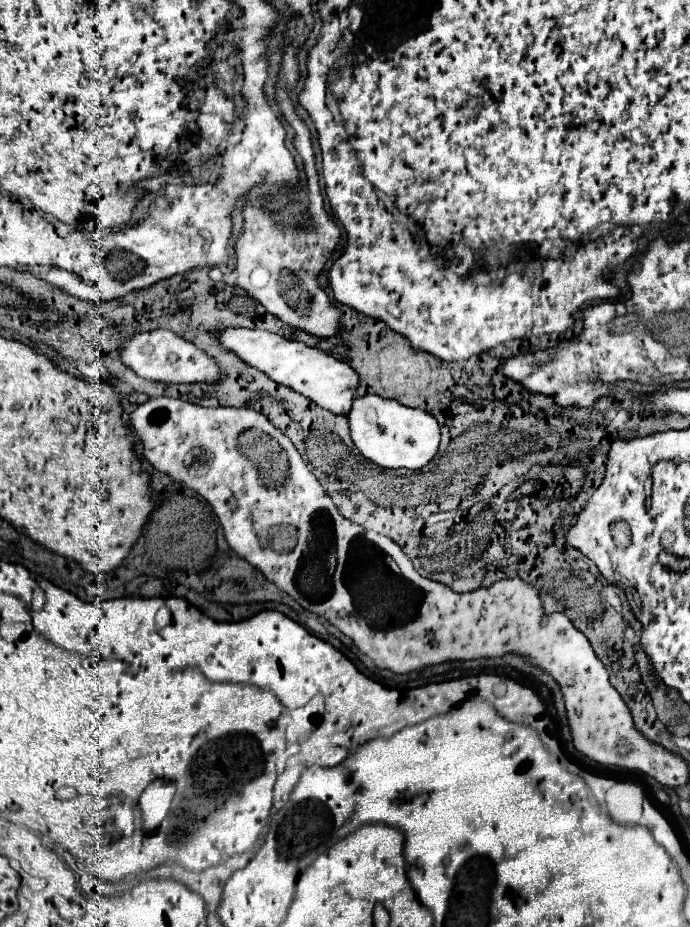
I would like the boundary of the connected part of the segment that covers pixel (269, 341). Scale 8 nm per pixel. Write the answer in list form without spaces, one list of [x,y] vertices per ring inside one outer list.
[[[228,328],[220,332],[220,342],[238,354],[246,364],[262,370],[266,376],[270,376],[274,382],[284,384],[302,396],[314,400],[318,406],[334,412],[334,414],[348,414],[352,408],[352,402],[356,398],[356,390],[360,384],[358,372],[350,368],[348,362],[338,360],[336,356],[320,350],[306,346],[304,342],[264,332],[264,330],[246,330],[246,328]]]

